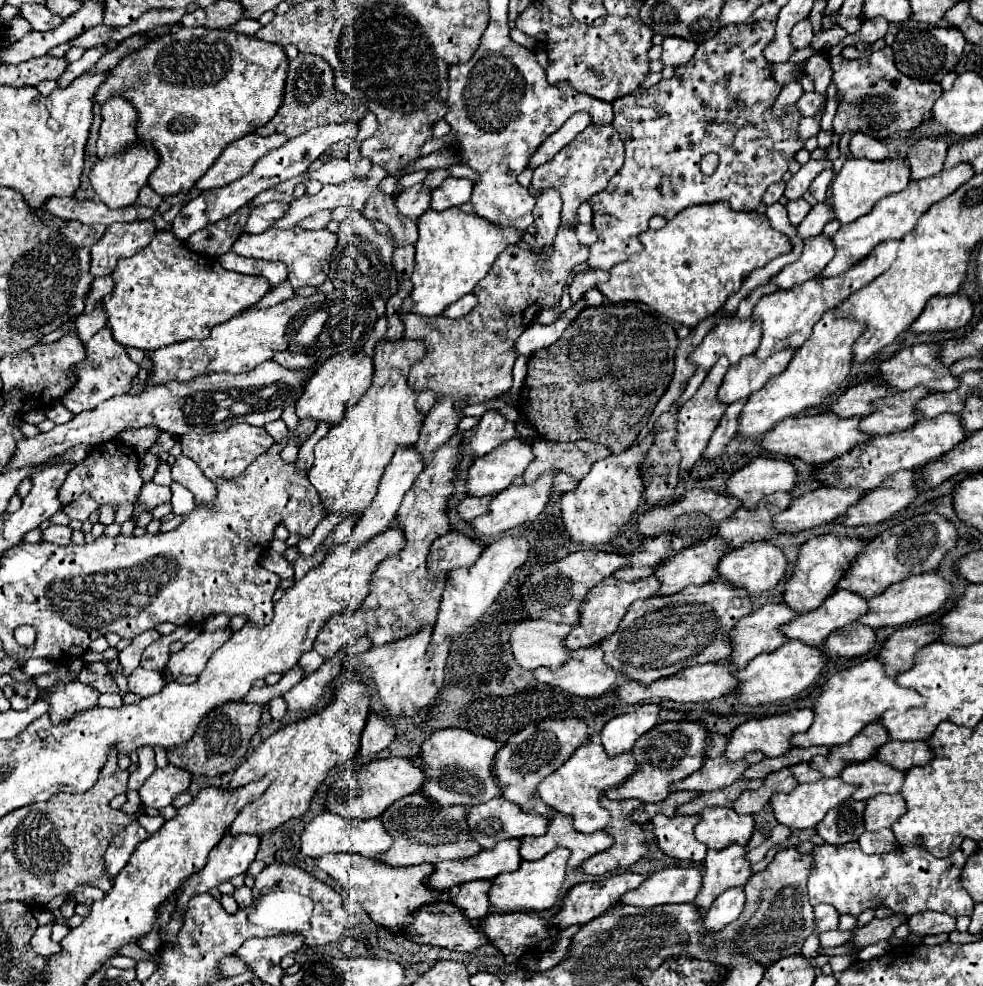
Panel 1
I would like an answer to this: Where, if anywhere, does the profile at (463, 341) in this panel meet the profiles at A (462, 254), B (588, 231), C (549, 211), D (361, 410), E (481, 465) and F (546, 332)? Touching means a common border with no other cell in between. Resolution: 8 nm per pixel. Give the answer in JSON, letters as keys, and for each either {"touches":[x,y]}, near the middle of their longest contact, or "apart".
{"A":{"touches":[494,262]},"B":{"touches":[578,240]},"C":{"touches":[551,243]},"D":{"touches":[414,362]},"E":"apart","F":{"touches":[519,336]}}

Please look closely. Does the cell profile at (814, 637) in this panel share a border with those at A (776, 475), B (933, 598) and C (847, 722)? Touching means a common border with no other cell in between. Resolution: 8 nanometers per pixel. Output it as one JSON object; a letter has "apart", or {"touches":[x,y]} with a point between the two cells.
{"A":"apart","B":{"touches":[866,612]},"C":"apart"}

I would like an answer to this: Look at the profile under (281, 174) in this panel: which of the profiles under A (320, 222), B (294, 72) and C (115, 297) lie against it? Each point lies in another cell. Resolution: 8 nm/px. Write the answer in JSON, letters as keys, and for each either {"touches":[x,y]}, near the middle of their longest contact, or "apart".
{"A":"apart","B":{"touches":[321,125]},"C":{"touches":[177,237]}}

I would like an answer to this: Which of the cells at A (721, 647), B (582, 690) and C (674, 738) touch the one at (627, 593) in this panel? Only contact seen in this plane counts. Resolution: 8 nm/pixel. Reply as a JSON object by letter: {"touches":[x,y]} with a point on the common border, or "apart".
{"A":{"touches":[625,614]},"B":{"touches":[586,647]},"C":"apart"}

